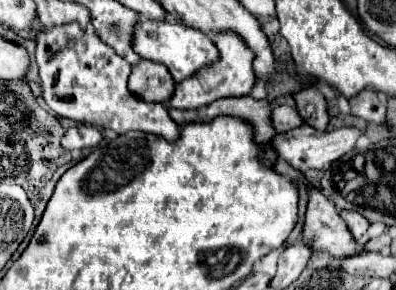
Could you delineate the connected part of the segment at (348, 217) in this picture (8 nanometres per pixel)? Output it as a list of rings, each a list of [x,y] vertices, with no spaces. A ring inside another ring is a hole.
[[[339,211],[339,217],[347,223],[353,239],[359,243],[359,245],[365,245],[369,241],[369,235],[367,235],[367,227],[369,227],[369,221],[357,213],[357,211]]]

